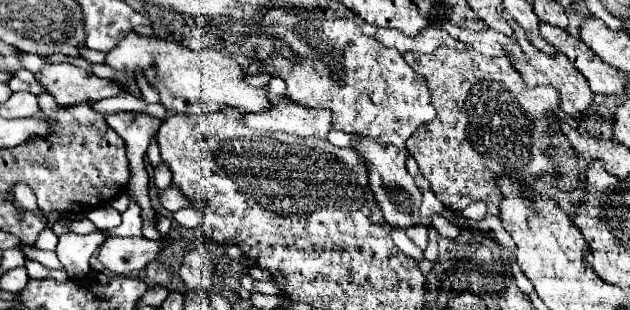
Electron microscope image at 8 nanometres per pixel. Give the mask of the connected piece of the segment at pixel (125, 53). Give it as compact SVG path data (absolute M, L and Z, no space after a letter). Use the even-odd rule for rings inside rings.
M130 31L122 41L118 41L118 45L112 51L108 51L104 65L106 63L132 81L138 81L138 71L140 71L140 77L156 89L160 103L168 111L202 115L224 109L228 105L240 111L258 113L268 109L270 105L266 93L262 89L246 85L242 79L244 71L240 69L240 65L232 57L220 51L192 51L176 41L146 37ZM146 69L152 69L156 73L156 81L150 81L144 75Z

